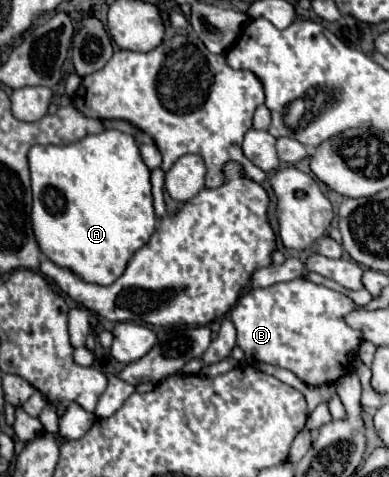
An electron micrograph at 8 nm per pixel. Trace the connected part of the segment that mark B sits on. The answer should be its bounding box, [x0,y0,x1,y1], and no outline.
[230,279,360,385]

